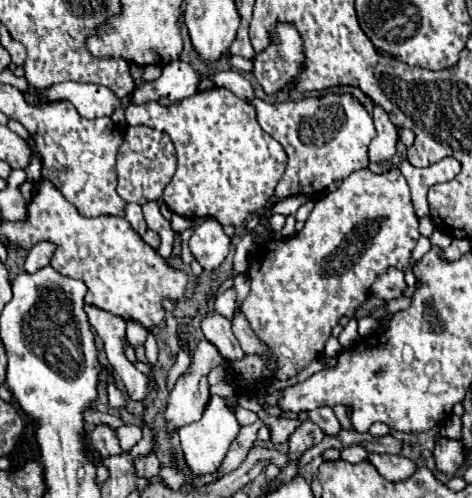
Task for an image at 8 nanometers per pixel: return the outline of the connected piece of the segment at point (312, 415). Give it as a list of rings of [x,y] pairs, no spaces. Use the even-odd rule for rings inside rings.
[[[318,407],[306,413],[308,419],[312,419],[314,423],[320,423],[320,427],[324,427],[326,435],[336,435],[340,431],[340,423],[334,415],[334,411],[330,407]]]

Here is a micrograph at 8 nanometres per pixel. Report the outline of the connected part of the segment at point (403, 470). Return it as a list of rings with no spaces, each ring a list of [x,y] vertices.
[[[370,453],[370,463],[384,475],[388,481],[404,481],[416,471],[416,463],[402,455],[380,455]]]

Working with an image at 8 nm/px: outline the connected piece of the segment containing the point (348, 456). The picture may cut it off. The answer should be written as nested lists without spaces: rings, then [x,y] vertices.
[[[350,445],[346,449],[342,449],[342,459],[348,463],[360,463],[368,459],[368,451],[362,445]]]

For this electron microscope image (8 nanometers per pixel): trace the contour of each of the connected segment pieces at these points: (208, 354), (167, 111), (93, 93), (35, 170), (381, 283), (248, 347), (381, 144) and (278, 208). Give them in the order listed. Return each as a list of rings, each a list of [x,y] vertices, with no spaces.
[[[206,339],[198,341],[194,353],[192,353],[192,361],[188,365],[188,369],[178,377],[170,397],[168,397],[168,407],[166,407],[166,413],[164,413],[164,419],[166,419],[166,431],[172,433],[172,431],[178,431],[180,427],[184,425],[190,425],[194,421],[198,421],[204,413],[204,407],[208,405],[210,401],[210,393],[208,393],[208,381],[206,381],[206,375],[218,367],[222,363],[222,355],[220,351]]]
[[[212,87],[208,91],[198,91],[192,97],[186,97],[178,103],[172,103],[168,107],[162,107],[158,101],[148,101],[142,105],[128,103],[124,109],[126,123],[130,127],[146,125],[152,129],[160,129],[170,135],[176,157],[178,157],[178,169],[168,183],[168,189],[164,189],[162,201],[168,205],[170,211],[192,219],[192,217],[214,217],[222,225],[234,225],[240,227],[248,213],[254,213],[266,205],[266,201],[274,195],[274,189],[286,169],[286,153],[282,145],[272,139],[256,121],[256,111],[252,105],[238,99],[232,91],[224,87]]]
[[[58,83],[44,93],[44,101],[70,101],[76,111],[86,119],[112,115],[120,109],[120,99],[104,85],[82,85],[82,83]]]
[[[34,157],[32,159],[32,163],[26,167],[26,177],[28,177],[28,181],[30,183],[38,183],[40,181],[40,169],[42,169],[42,165],[40,165],[40,159],[38,157]]]
[[[388,267],[382,275],[376,277],[376,281],[372,283],[372,295],[380,297],[380,299],[386,299],[386,301],[392,301],[392,299],[398,299],[400,293],[406,289],[406,283],[404,283],[404,273],[396,267]]]
[[[240,309],[234,311],[234,317],[232,317],[230,323],[232,323],[232,331],[234,331],[240,347],[244,349],[244,353],[268,355],[268,347],[264,347],[264,343],[260,343],[260,339],[256,339],[254,331],[250,329],[250,323],[246,321],[246,317]]]
[[[374,105],[372,111],[372,119],[376,125],[378,135],[374,137],[374,141],[370,143],[370,161],[372,163],[380,163],[380,161],[390,161],[392,155],[396,153],[396,139],[398,139],[398,129],[394,127],[394,123],[388,119],[388,113],[380,107]]]
[[[294,195],[294,197],[288,197],[288,199],[282,199],[278,201],[274,207],[272,207],[272,213],[282,213],[282,215],[294,215],[296,209],[300,205],[304,205],[308,199],[304,195]]]

